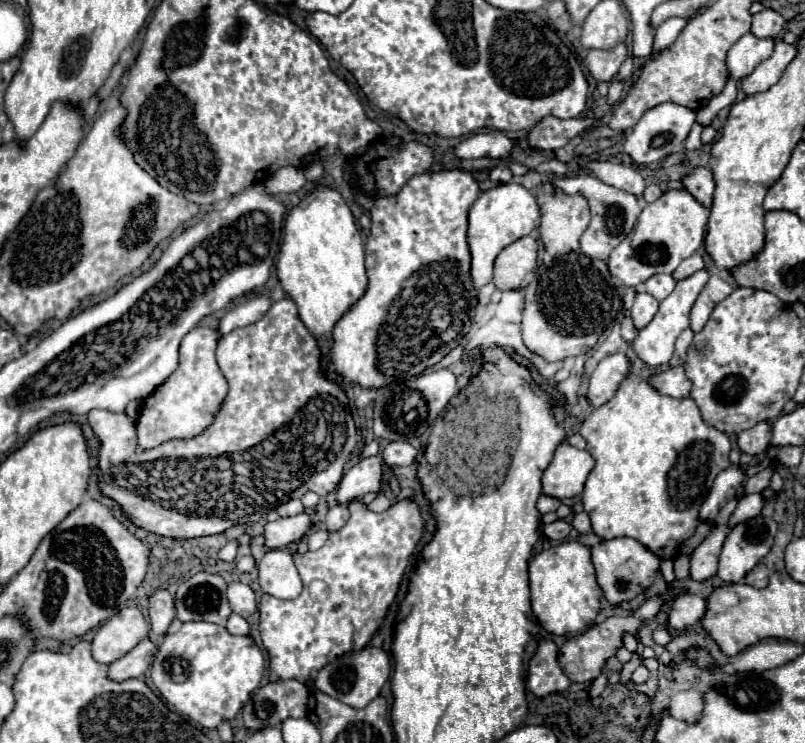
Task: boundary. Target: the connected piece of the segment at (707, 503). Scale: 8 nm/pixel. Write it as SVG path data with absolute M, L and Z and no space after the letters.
M730 466L728 470L720 472L718 478L714 480L710 494L706 496L706 500L702 502L700 510L698 510L698 520L700 522L712 522L718 514L718 510L736 496L736 490L742 486L742 482L746 480L746 474L738 468L738 466Z

